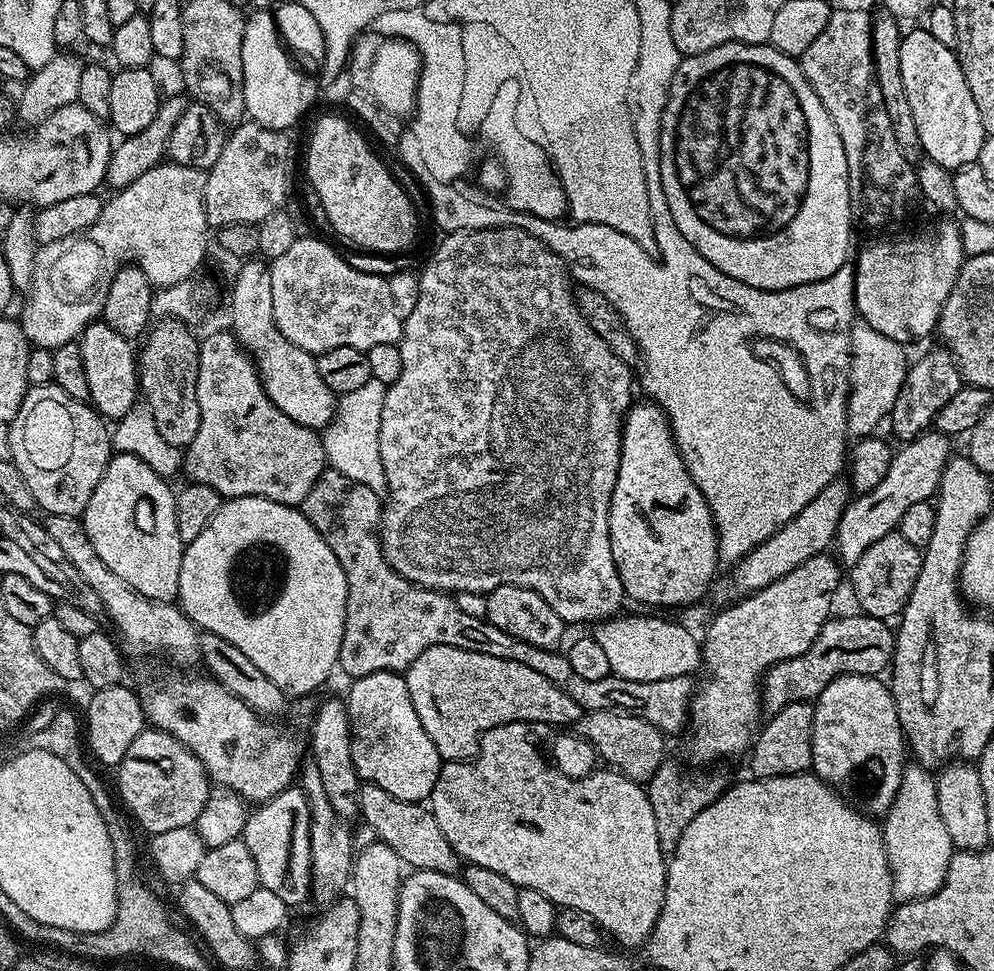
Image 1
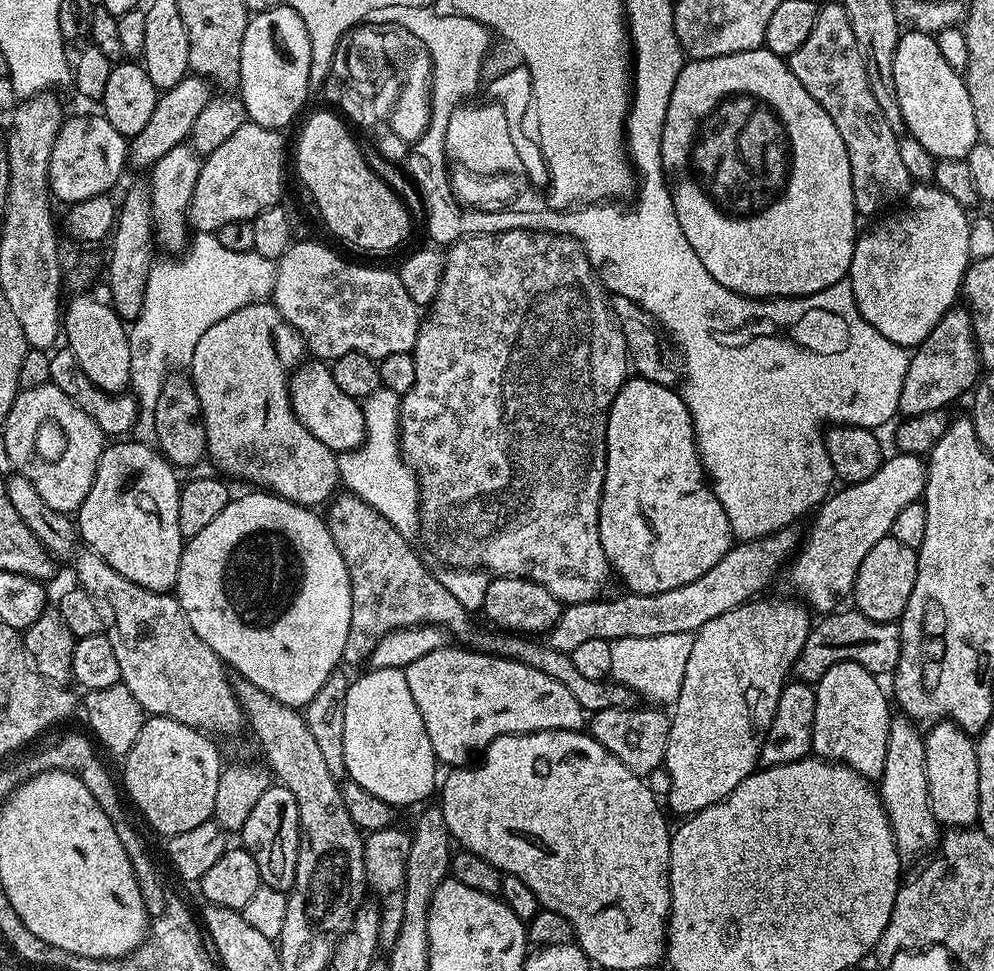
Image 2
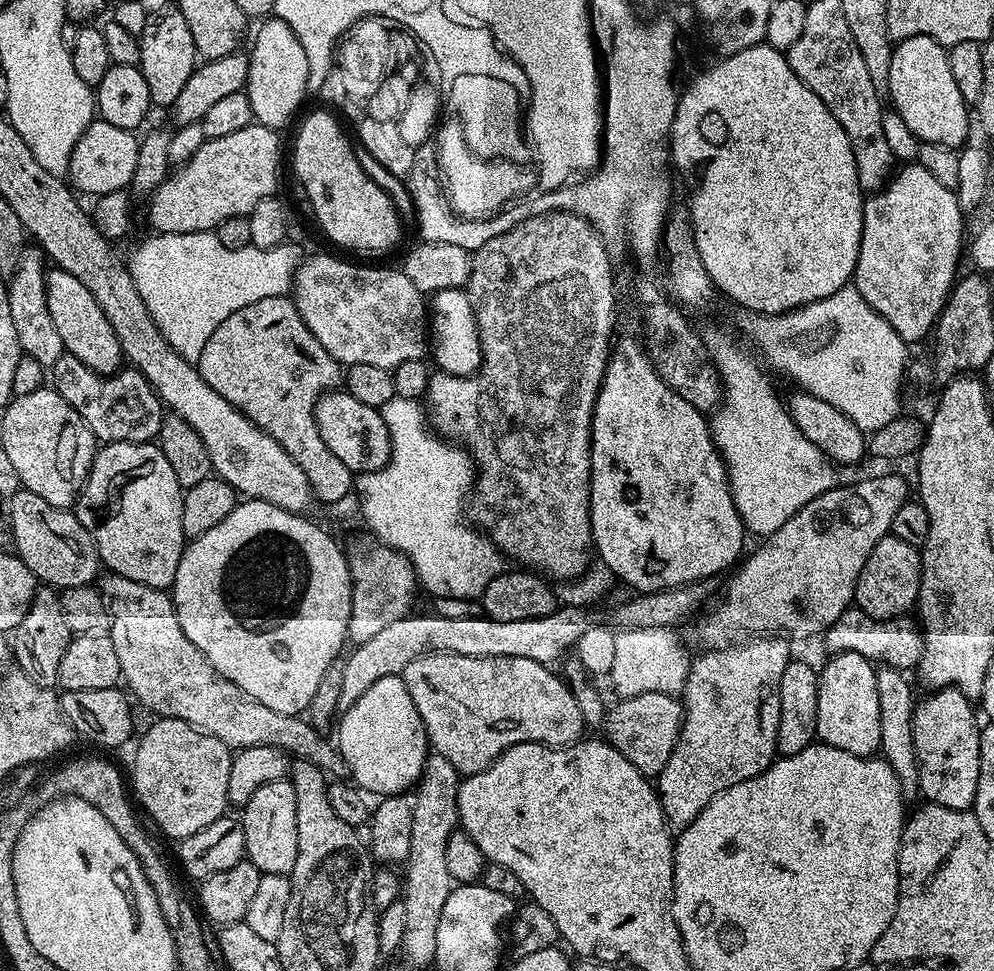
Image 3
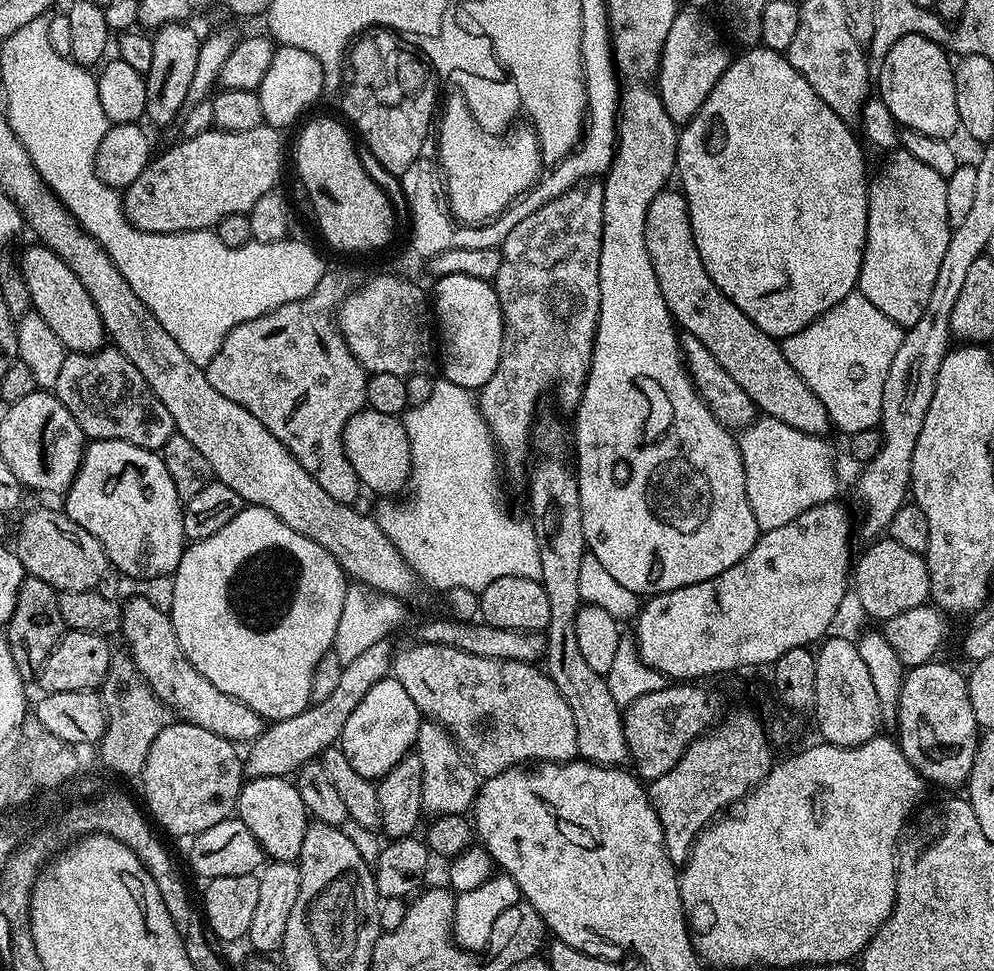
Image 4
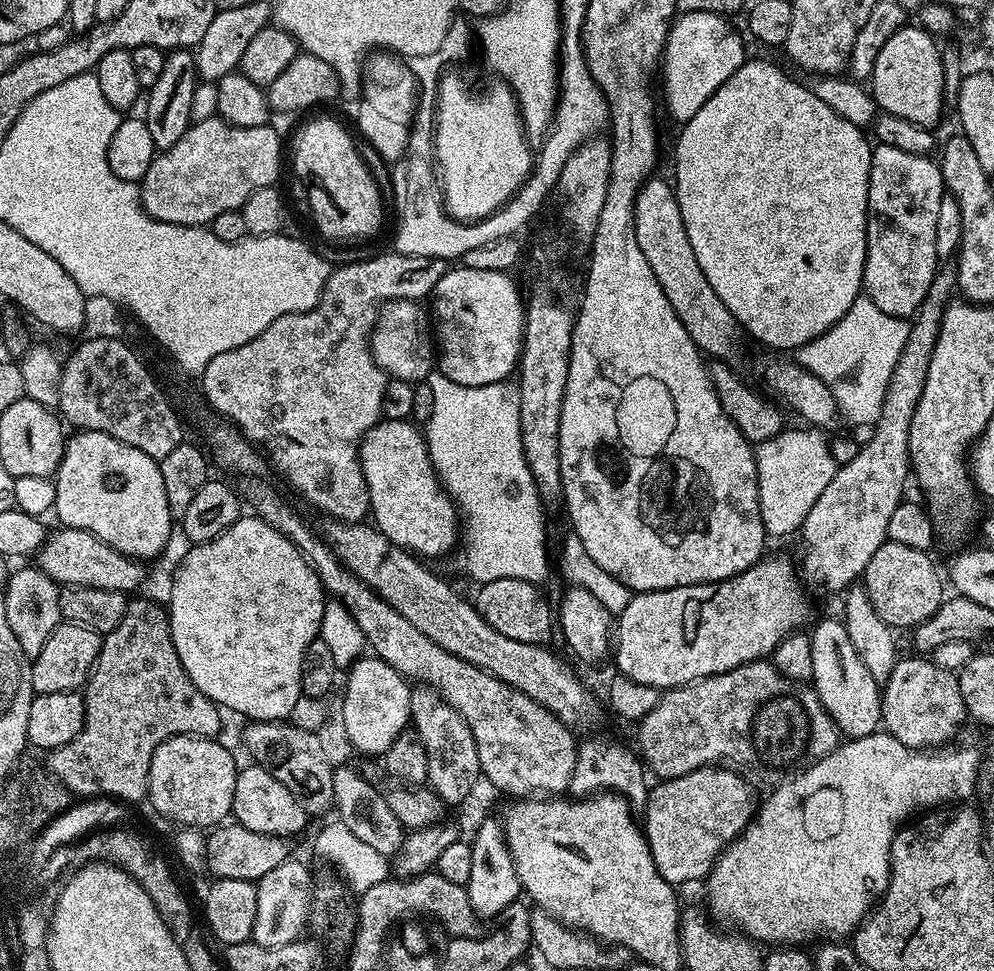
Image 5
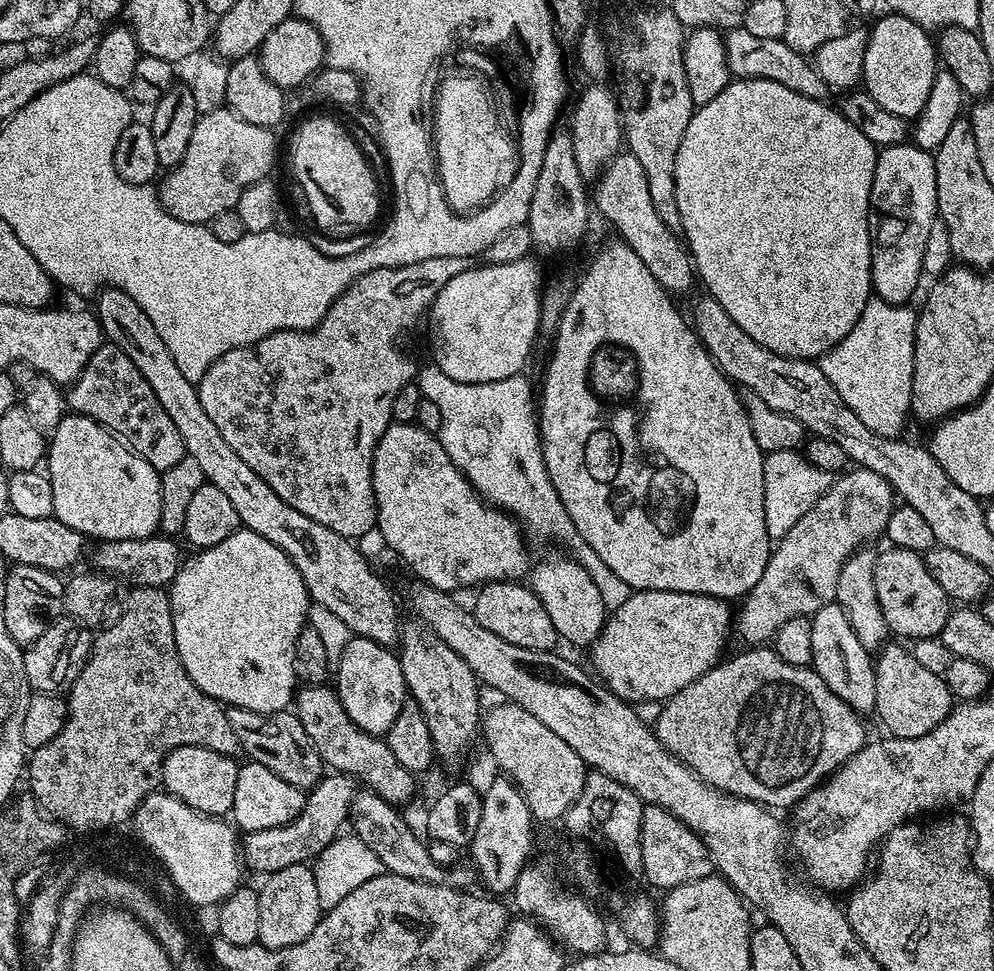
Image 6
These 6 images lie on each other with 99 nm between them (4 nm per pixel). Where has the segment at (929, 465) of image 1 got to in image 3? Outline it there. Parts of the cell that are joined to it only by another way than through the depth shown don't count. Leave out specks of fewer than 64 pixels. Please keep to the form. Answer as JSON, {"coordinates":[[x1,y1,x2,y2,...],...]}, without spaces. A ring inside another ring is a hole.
{"coordinates":[[872,476,857,484,843,484,806,502,806,506,802,506,794,518,782,522,776,532,766,537,761,543,764,545,757,552,747,553,748,561,746,556,743,563,727,577,728,589,724,592,724,600,718,601,716,608,709,607,695,621,696,640,701,644,701,649,721,648,730,644,733,638,745,634,819,637,828,631,831,624,838,622,846,609,853,607,856,583,862,574,862,566,866,566,866,558,870,558,870,550,878,546,883,536,891,533,894,514,898,514,898,506,902,506,909,496,908,484,900,476]]}

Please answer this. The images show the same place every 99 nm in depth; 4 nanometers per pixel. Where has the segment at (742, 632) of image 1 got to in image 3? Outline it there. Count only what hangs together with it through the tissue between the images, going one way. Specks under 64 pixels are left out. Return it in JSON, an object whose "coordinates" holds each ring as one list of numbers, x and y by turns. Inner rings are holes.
{"coordinates":[[776,634,752,636,721,648,701,651,701,656,689,663,682,693,684,721,678,742,670,754,670,762,666,762,658,777,660,805,673,829,679,830,694,822,694,818,698,818,700,811,714,797,738,782,746,782,765,772,777,759,776,735,780,717,778,682,782,682,782,670,786,670,790,659,787,643,787,639]]}

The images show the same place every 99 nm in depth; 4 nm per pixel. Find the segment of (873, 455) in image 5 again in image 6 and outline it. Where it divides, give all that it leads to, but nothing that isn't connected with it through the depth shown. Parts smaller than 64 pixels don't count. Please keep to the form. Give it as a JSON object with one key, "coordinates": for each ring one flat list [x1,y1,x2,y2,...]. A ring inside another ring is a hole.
{"coordinates":[[856,466,843,474,837,475,831,486,818,498,818,502,790,530,785,536,779,537,780,544,771,549,766,570,762,570,762,578,758,578,758,586,748,591,739,605,740,613,734,616,734,632,745,640,748,646,764,646,771,641,782,622,790,622,790,618,799,616,812,617,822,606,833,603,838,590,838,574,842,574,842,566,852,555,861,548,871,545,875,536,884,536,884,527,890,518,894,507,894,493,891,485,882,474,876,474,861,466]]}

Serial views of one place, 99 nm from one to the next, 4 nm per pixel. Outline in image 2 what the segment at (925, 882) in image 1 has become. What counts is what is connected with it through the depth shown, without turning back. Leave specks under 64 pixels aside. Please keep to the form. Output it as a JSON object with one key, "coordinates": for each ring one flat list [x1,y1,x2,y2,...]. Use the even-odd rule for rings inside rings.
{"coordinates":[[893,715,890,722,890,738,886,742,886,766,878,781,878,791,884,801,884,809,888,812,896,848,901,857,920,856,928,851,931,853,937,847,942,828,936,823,934,810,930,810,924,736,908,715]]}

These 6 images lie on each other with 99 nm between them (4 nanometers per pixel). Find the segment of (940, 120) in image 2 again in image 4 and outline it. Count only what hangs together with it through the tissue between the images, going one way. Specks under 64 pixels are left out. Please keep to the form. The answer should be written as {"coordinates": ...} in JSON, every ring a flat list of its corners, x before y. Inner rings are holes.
{"coordinates":[[906,34,890,46,890,54,879,61,880,92,878,99,890,106,897,124,922,134,947,140,960,128,958,102,954,102,954,64,949,53,930,38]]}

